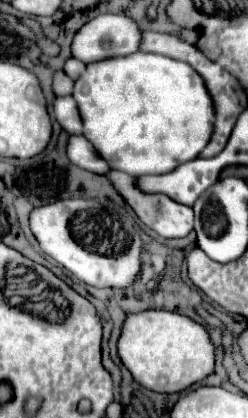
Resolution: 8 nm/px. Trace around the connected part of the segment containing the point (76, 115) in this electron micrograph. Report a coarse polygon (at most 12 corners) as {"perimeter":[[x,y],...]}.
{"perimeter":[[58,96],[54,116],[68,134],[82,134],[72,96]]}

